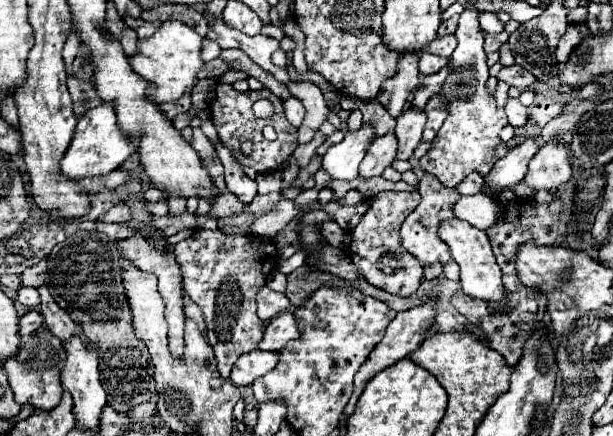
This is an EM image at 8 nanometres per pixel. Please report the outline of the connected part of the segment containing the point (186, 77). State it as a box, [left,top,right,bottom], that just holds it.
[129,20,203,104]

